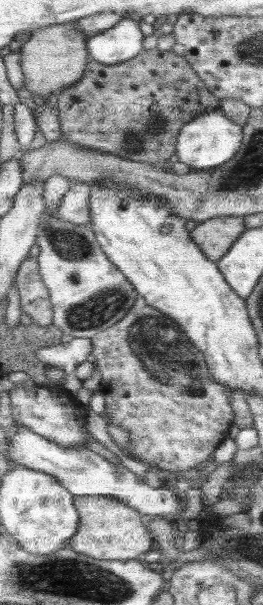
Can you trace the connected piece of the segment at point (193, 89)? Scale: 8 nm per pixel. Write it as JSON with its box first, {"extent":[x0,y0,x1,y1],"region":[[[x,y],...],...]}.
{"extent":[57,47,221,164],"region":[[[158,47],[151,50],[144,49],[133,59],[111,66],[91,60],[86,65],[81,79],[57,95],[60,131],[65,139],[131,161],[153,164],[163,164],[175,154],[177,137],[183,125],[207,112],[220,109],[221,102],[209,92],[205,82],[197,76],[183,56],[178,56],[172,50],[162,51]]]}

